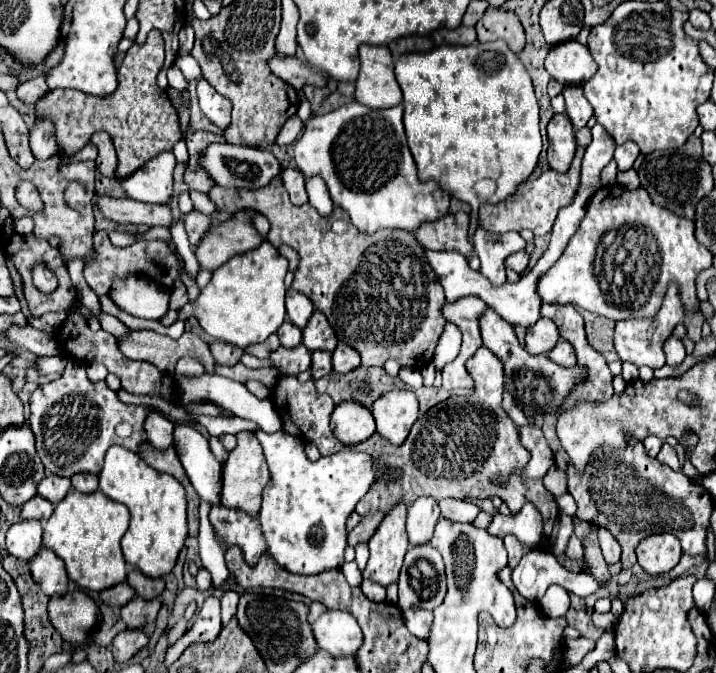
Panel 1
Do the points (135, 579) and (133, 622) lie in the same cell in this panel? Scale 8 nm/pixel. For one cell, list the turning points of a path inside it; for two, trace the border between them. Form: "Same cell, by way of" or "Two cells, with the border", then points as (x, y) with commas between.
Two cells, with the border (136, 596), (143, 597), (145, 600), (152, 600), (156, 597), (161, 596)

